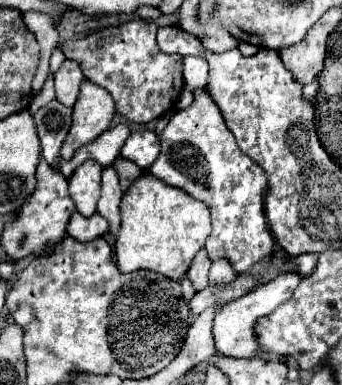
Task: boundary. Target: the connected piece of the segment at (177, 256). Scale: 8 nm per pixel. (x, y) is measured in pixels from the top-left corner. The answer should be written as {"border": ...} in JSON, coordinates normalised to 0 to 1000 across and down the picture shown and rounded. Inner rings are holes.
{"border":[[[418,447],[418,457],[383,483],[383,494],[354,519],[354,597],[336,623],[336,675],[342,696],[360,706],[395,706],[395,701],[453,701],[459,712],[477,712],[500,727],[529,727],[570,660],[599,639],[599,623],[617,608],[617,566],[605,535],[594,525],[558,514],[547,499],[488,483],[465,462],[453,462],[436,447]]]}

